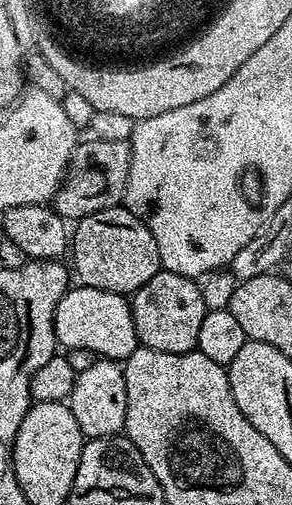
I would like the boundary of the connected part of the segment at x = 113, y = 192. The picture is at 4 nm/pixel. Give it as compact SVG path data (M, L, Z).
M87 140L71 155L67 173L59 184L53 199L53 209L65 220L78 220L93 212L101 212L110 206L122 203L129 180L131 163L131 144L121 140L97 142Z

